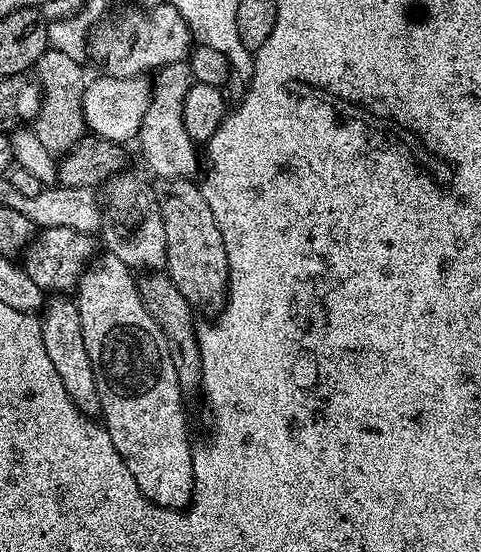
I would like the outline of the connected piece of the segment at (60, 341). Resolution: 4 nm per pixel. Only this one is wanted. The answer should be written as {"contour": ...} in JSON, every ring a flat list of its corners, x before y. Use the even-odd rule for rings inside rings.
{"contour":[[70,296,51,297,41,311,40,321,48,360,52,360,52,368,56,368,68,396,74,401,80,413,85,414,87,418,97,419,102,405,98,399,92,360,88,356,88,348,84,348,84,324,80,324,77,301]]}

